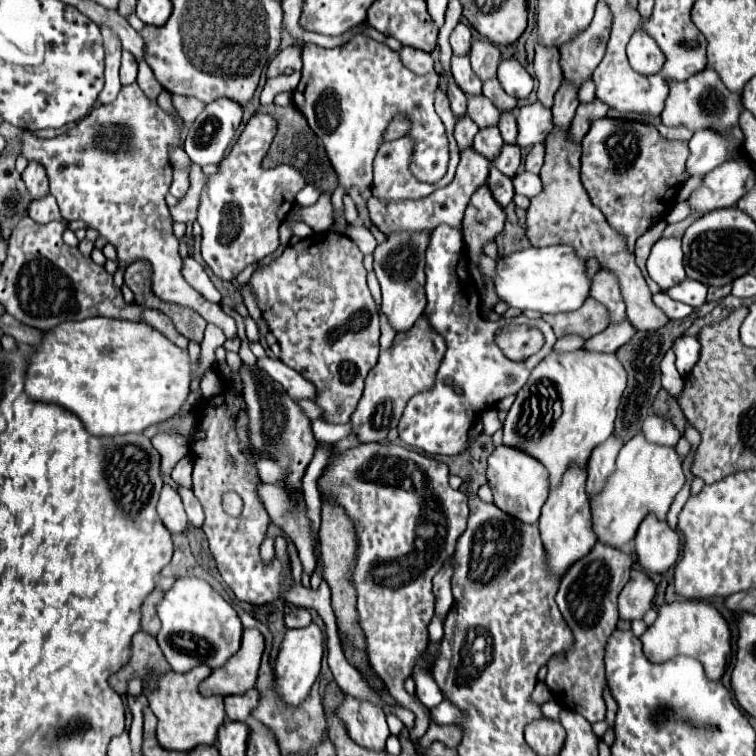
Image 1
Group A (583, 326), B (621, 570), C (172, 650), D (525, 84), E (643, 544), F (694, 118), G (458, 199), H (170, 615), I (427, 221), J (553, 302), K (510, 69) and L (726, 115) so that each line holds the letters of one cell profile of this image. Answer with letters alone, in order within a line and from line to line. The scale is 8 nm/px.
A
B
C H
D K
E
F L
G I
J

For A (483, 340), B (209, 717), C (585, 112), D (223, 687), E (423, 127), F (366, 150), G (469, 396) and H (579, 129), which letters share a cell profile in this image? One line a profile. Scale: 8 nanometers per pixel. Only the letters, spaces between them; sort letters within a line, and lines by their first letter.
A G
B
C H
D
E F

